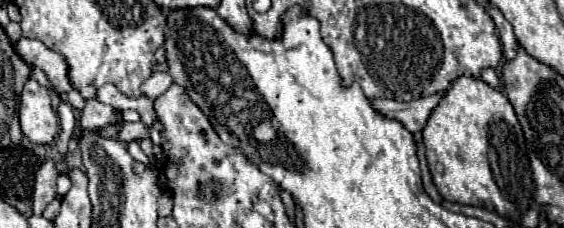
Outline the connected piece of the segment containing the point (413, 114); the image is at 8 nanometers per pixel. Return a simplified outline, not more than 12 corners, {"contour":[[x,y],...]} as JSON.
{"contour":[[445,92],[411,102],[373,98],[371,106],[419,136]]}

